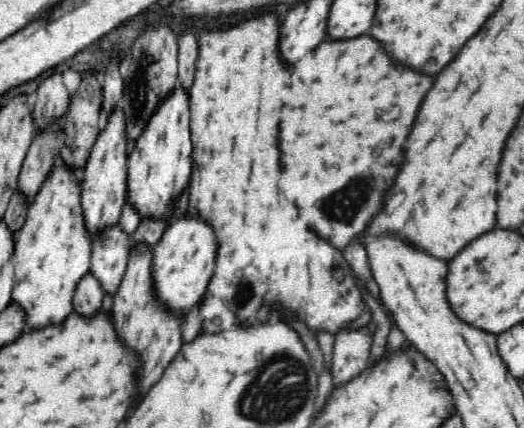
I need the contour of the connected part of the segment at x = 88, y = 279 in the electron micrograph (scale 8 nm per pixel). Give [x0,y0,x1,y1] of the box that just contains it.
[73,272,105,318]

